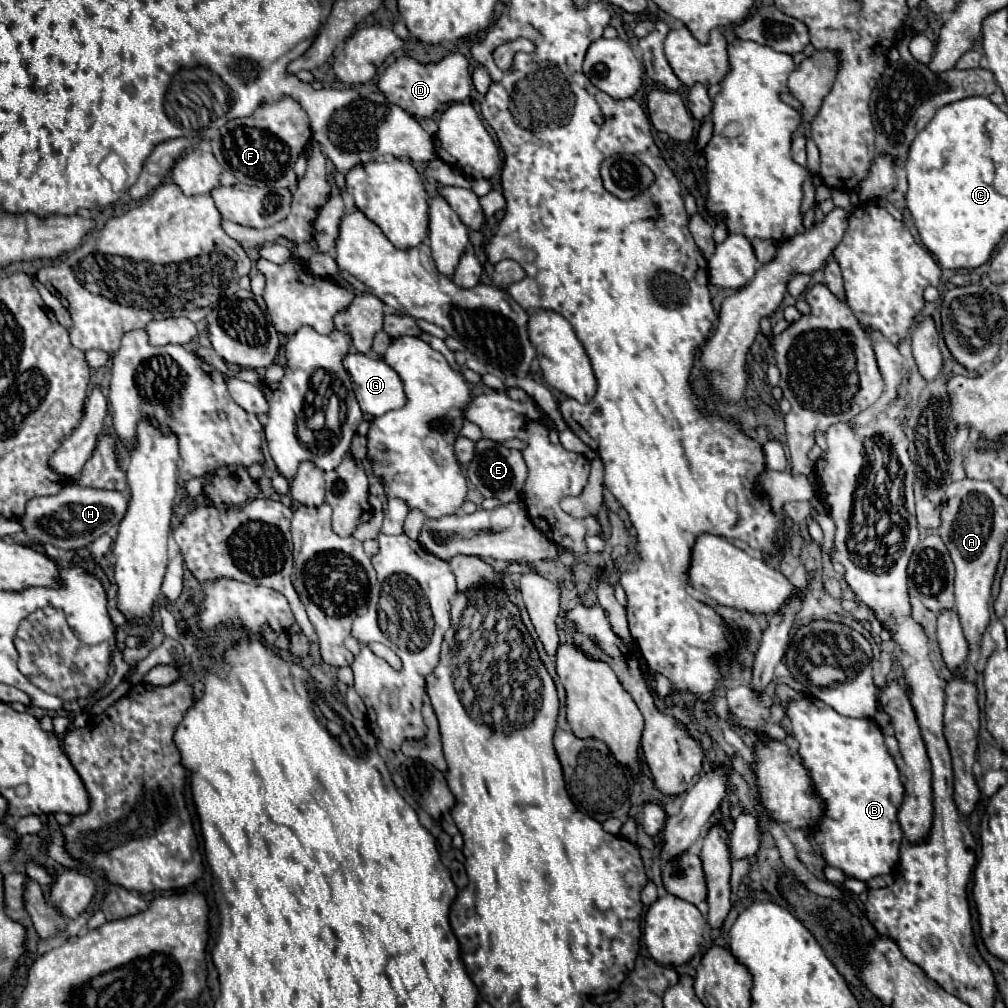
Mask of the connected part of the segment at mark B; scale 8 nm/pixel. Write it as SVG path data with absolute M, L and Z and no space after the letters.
M817 698L789 702L787 716L799 740L799 756L825 800L825 814L811 838L823 848L827 864L863 882L893 872L903 838L897 810L905 788L875 720L841 716Z

